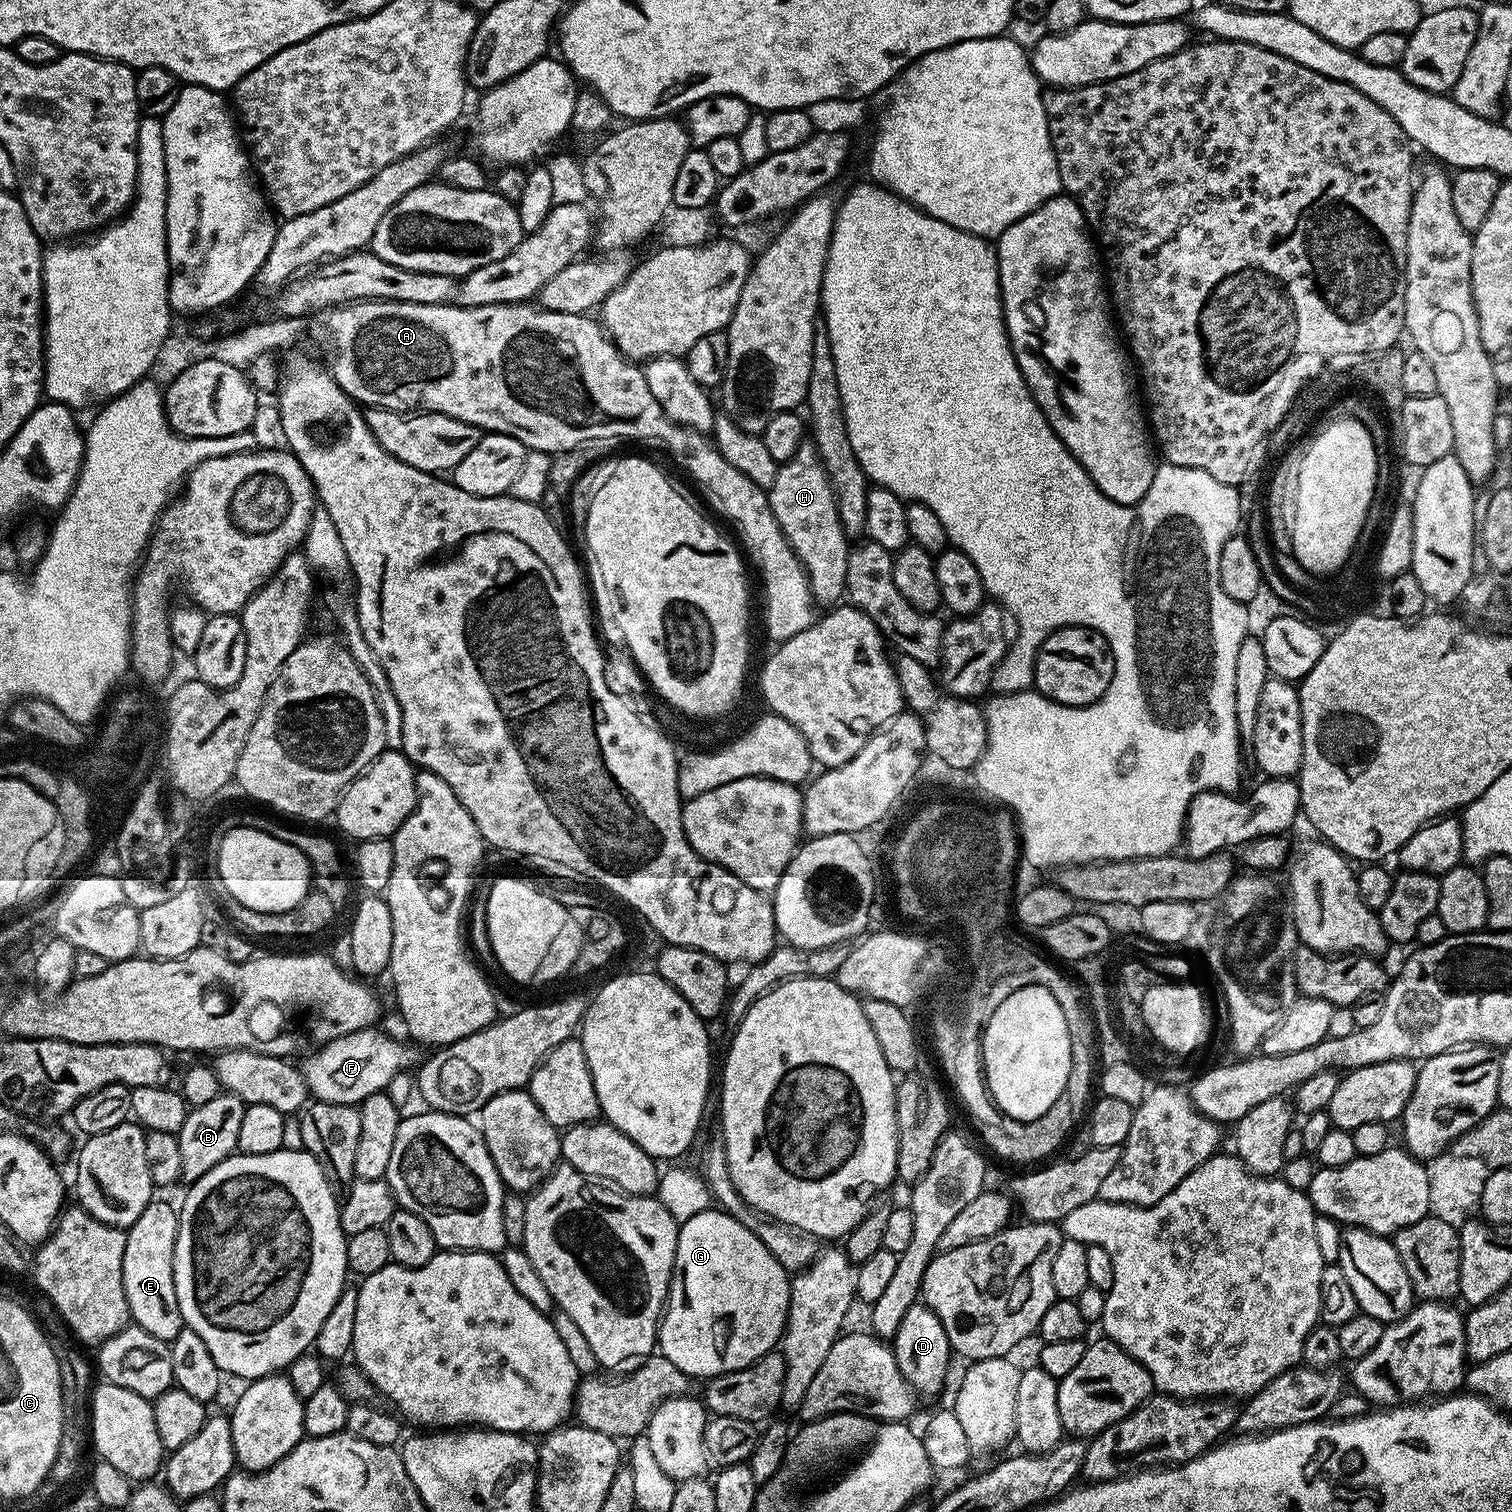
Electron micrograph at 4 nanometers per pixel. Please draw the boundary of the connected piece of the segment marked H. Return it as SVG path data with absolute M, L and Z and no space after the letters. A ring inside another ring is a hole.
M808 442L801 444L799 450L780 465L774 482L766 491L770 510L774 510L774 518L782 534L787 538L794 555L799 558L804 573L808 575L813 601L820 606L835 605L839 601L836 599L843 597L846 592L850 540L836 509L828 471L815 447Z

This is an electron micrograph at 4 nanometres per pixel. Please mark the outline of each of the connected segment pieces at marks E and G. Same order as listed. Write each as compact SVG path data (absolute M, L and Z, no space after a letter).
M154 1198L138 1214L138 1222L126 1229L126 1254L122 1254L122 1286L126 1290L128 1315L135 1327L154 1334L154 1338L171 1341L185 1328L174 1290L174 1250L180 1218L175 1207Z
M719 1210L694 1214L694 1218L680 1225L668 1299L660 1318L659 1351L690 1378L713 1378L740 1371L781 1343L791 1289L790 1273L762 1246L762 1238L746 1230L742 1222Z

